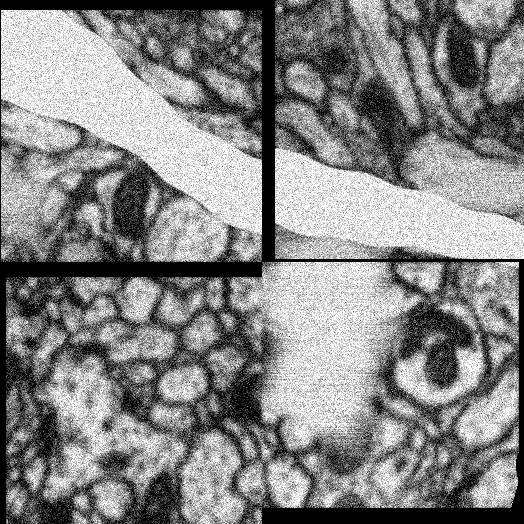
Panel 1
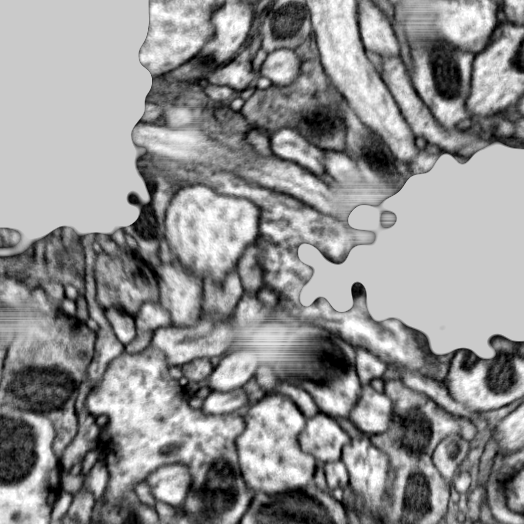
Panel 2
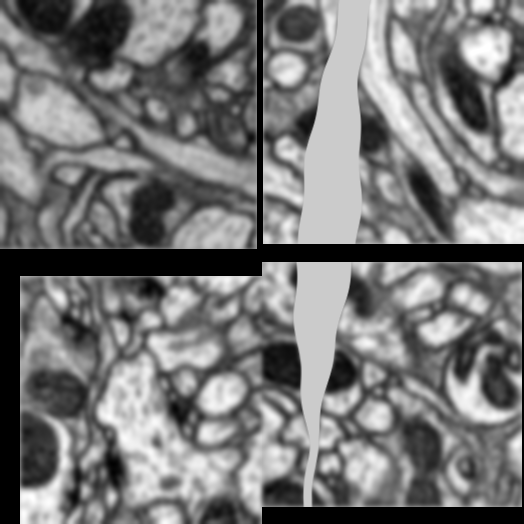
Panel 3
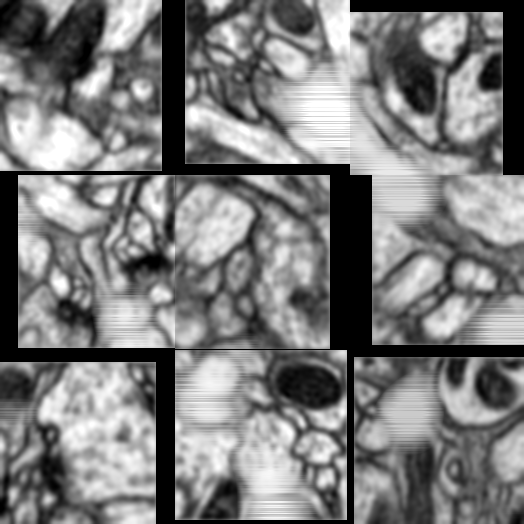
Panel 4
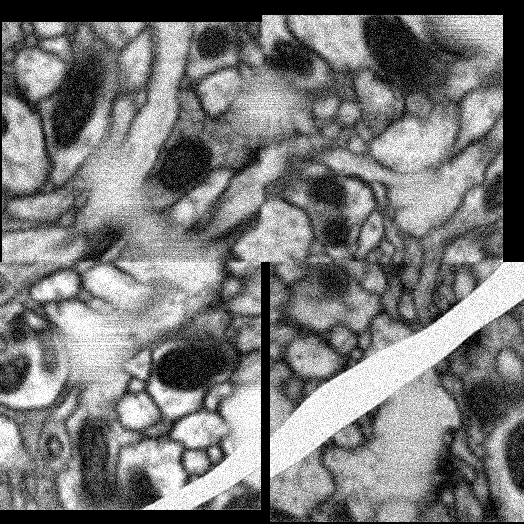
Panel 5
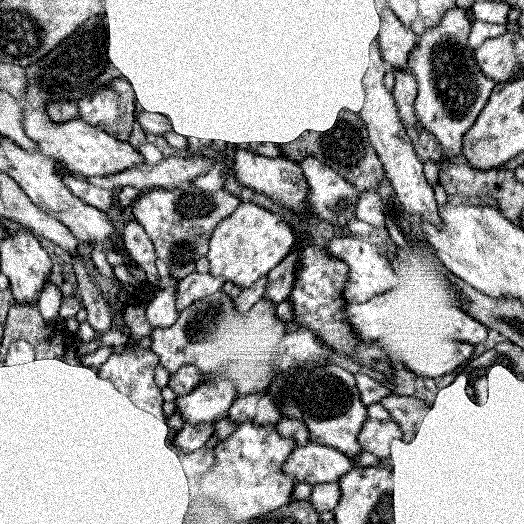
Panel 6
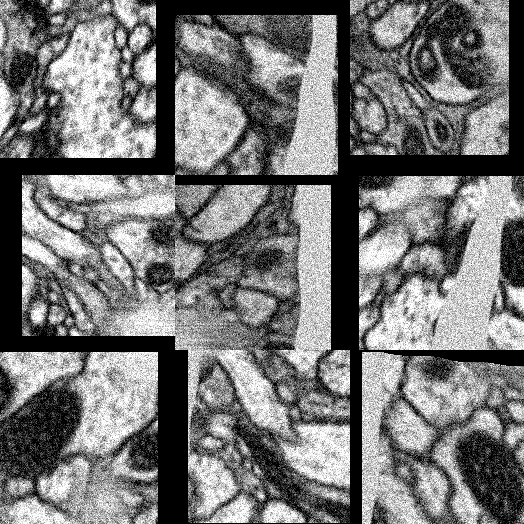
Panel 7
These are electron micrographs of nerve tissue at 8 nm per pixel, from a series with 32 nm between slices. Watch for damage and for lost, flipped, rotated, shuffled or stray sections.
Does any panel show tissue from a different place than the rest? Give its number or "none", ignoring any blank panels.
none

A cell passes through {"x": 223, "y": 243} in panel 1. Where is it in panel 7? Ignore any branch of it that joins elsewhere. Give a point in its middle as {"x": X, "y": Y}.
{"x": 198, "y": 119}

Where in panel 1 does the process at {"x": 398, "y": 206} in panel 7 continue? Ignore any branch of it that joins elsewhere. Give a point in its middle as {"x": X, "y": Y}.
{"x": 123, "y": 342}

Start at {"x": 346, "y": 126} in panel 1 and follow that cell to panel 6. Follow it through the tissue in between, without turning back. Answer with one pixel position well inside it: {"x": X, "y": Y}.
{"x": 369, "y": 208}

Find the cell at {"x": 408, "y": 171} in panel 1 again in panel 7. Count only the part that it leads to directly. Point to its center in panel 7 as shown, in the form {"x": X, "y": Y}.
{"x": 329, "y": 450}

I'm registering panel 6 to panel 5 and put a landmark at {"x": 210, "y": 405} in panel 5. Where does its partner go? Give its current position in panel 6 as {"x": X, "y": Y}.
{"x": 302, "y": 440}

